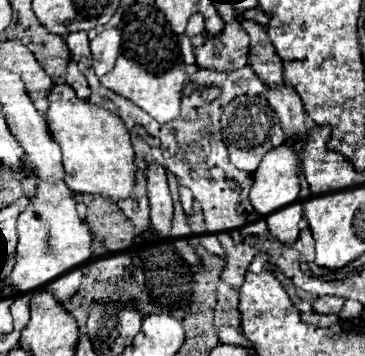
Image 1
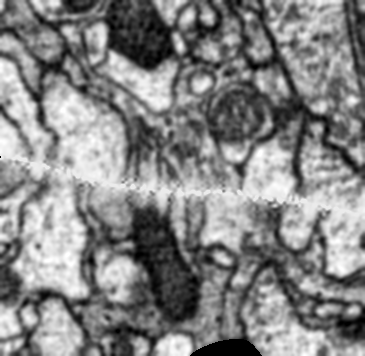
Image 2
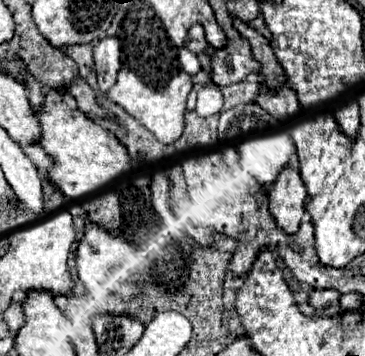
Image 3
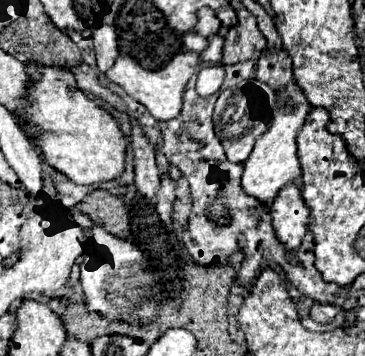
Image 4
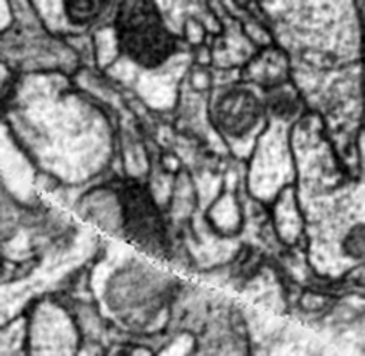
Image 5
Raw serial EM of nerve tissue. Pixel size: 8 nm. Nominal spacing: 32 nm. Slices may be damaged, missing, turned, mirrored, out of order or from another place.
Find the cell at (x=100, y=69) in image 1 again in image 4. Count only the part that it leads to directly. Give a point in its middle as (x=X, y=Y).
(x=105, y=43)

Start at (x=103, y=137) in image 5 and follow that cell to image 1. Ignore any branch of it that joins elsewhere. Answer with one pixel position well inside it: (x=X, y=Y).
(x=98, y=156)

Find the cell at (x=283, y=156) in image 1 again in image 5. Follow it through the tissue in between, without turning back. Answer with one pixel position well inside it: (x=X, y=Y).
(x=272, y=166)

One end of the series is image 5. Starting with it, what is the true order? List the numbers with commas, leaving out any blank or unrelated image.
5, 4, 3, 2, 1

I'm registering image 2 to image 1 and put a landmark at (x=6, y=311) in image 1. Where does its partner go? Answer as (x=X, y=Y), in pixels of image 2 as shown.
(x=15, y=315)

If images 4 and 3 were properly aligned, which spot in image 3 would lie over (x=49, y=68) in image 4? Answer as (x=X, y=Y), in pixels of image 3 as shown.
(x=48, y=90)

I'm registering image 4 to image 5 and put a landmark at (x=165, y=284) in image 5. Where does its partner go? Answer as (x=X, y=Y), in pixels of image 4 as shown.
(x=156, y=282)

